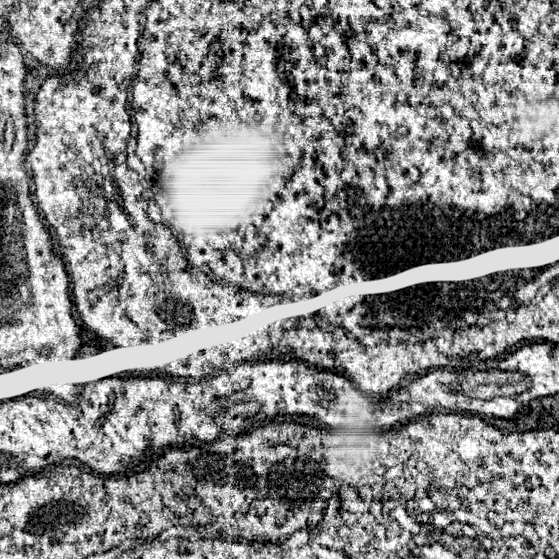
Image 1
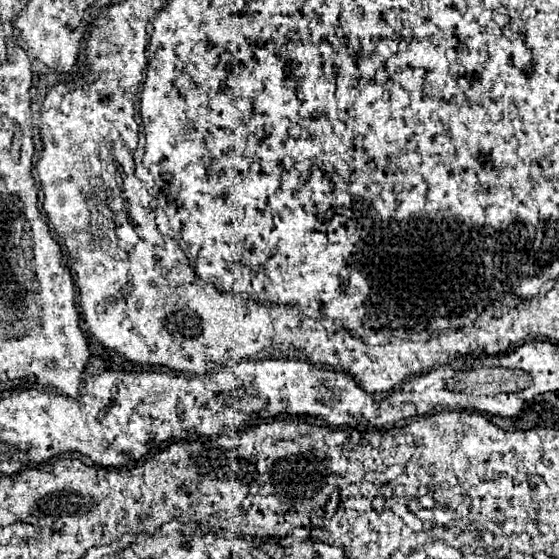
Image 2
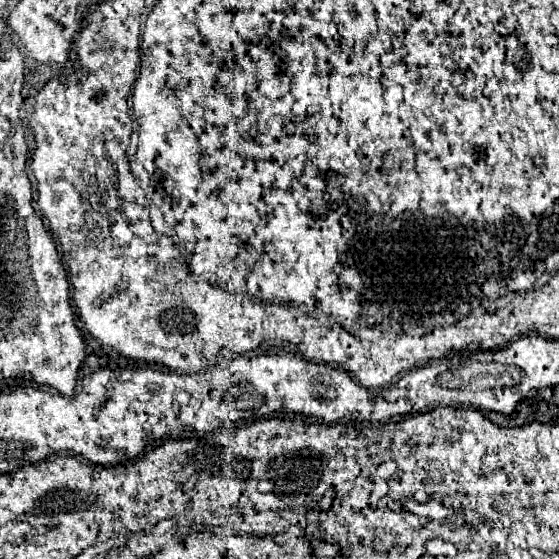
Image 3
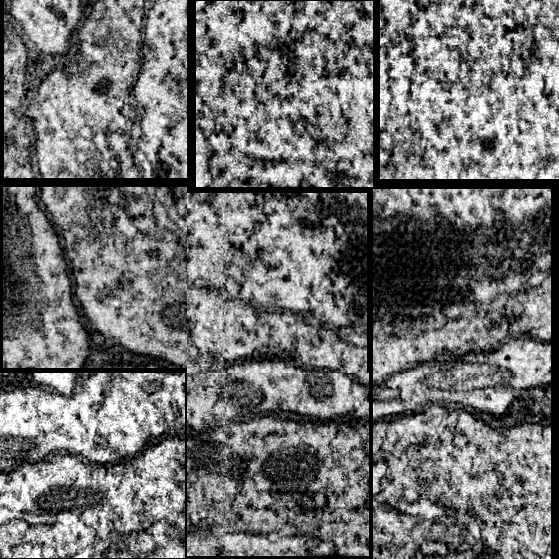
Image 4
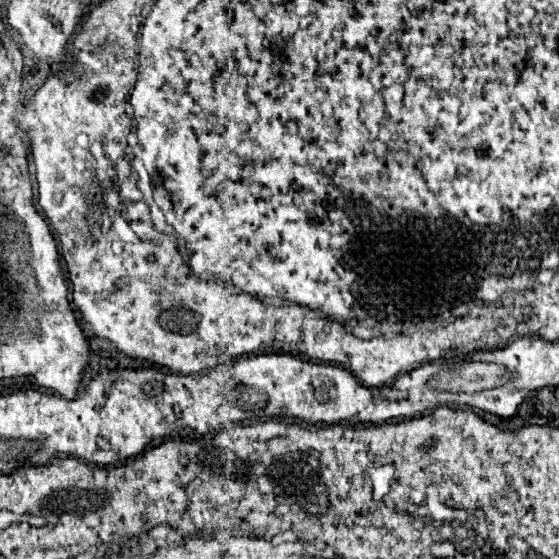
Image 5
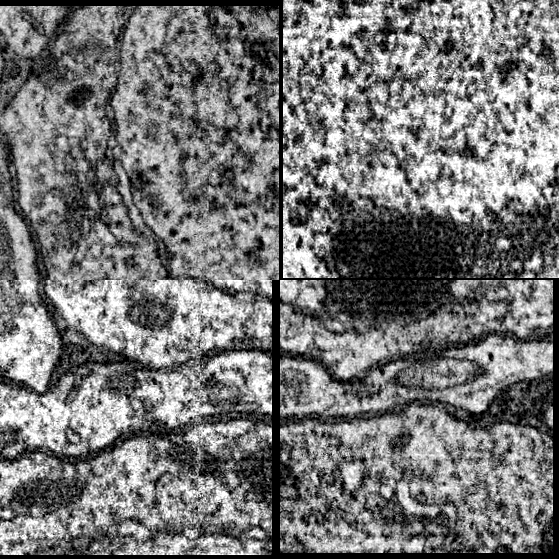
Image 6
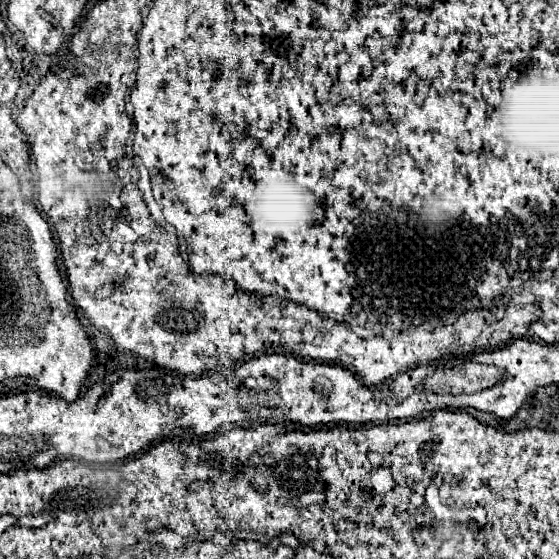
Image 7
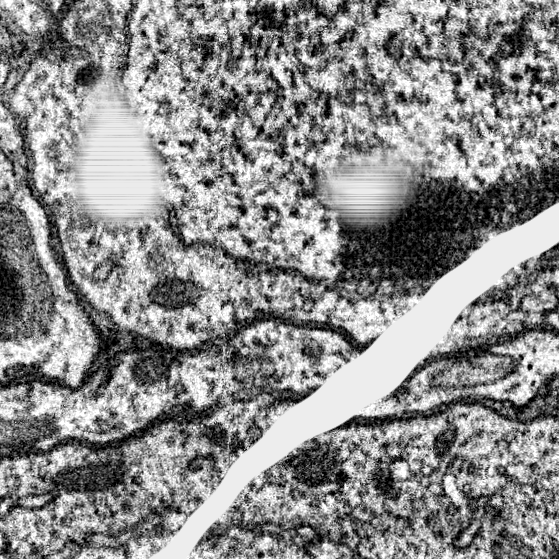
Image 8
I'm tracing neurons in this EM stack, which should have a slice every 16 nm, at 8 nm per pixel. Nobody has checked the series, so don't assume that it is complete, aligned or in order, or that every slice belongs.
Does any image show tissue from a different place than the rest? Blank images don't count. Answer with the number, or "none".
none

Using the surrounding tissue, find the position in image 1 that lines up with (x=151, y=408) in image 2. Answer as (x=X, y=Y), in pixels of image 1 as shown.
(x=148, y=415)

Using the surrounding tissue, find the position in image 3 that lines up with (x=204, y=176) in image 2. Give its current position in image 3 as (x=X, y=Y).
(x=198, y=173)

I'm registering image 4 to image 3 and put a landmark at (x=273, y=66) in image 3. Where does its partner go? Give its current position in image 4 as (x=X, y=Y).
(x=282, y=66)

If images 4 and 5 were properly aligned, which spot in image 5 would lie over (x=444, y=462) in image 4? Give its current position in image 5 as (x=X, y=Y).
(x=452, y=463)

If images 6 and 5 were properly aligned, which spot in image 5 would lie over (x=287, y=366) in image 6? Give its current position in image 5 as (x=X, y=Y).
(x=315, y=372)

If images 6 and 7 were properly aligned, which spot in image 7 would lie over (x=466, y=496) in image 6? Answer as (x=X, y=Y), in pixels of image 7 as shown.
(x=496, y=500)

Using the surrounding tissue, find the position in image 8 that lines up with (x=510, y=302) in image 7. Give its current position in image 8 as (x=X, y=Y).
(x=524, y=291)

